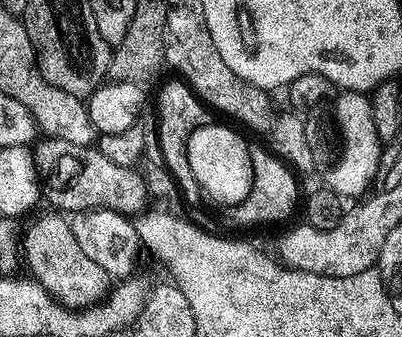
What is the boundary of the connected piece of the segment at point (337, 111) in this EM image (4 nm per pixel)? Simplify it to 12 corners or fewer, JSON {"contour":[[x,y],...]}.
{"contour":[[370,97],[332,101],[341,153],[323,184],[339,197],[370,191],[383,142]]}

